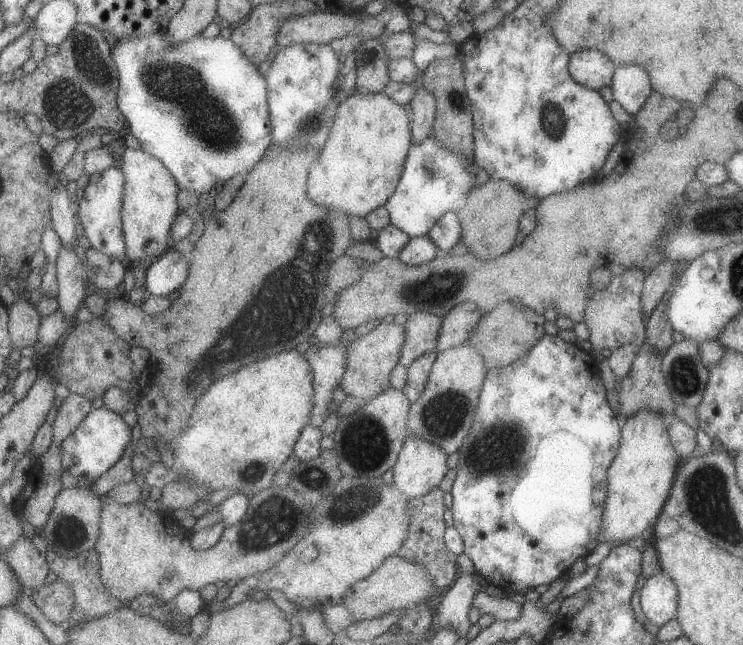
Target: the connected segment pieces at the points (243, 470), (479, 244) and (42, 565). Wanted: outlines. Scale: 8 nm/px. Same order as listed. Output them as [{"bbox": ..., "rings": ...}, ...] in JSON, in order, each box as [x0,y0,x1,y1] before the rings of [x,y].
[{"bbox":[170,349,316,495],"rings":[[[298,349],[292,350],[292,352],[284,352],[280,356],[272,356],[272,358],[265,358],[256,362],[256,364],[250,364],[248,368],[244,367],[240,372],[234,372],[234,374],[228,374],[224,378],[218,378],[209,387],[210,390],[201,396],[200,404],[196,405],[196,412],[193,412],[190,416],[189,427],[185,432],[179,434],[176,440],[170,442],[170,446],[173,449],[175,456],[177,457],[177,466],[182,466],[186,470],[190,470],[196,480],[198,480],[198,487],[201,491],[214,488],[240,490],[242,493],[257,495],[263,490],[269,489],[275,485],[276,477],[279,472],[283,470],[284,465],[296,455],[296,449],[300,440],[300,436],[304,434],[304,430],[312,424],[312,410],[316,406],[316,370],[312,368],[312,362],[308,358],[307,352],[302,352]]]},{"bbox":[457,179,540,260],"rings":[[[489,179],[482,185],[476,185],[468,196],[466,206],[457,212],[462,228],[461,242],[480,260],[496,260],[510,252],[518,236],[520,218],[536,209],[540,201],[538,197],[524,194],[506,180]]]},{"bbox":[5,536,50,592],"rings":[[[26,536],[20,540],[5,553],[5,558],[10,562],[20,580],[24,580],[24,586],[28,592],[43,588],[48,582],[50,574],[50,562],[48,555],[40,552],[32,538]]]}]

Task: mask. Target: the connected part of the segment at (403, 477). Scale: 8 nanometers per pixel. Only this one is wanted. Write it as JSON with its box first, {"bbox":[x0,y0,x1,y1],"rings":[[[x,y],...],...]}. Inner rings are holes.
{"bbox":[392,435,451,499],"rings":[[[408,435],[399,460],[392,467],[393,484],[408,499],[424,496],[438,487],[451,465],[450,456],[438,444]]]}

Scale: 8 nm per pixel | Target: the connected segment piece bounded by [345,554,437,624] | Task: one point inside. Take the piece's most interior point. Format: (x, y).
(399, 584)

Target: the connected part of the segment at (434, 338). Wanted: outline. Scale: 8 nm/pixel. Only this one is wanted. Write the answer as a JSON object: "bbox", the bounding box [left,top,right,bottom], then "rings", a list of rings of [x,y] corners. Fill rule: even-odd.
{"bbox":[399,311,443,367],"rings":[[[432,311],[416,312],[415,315],[410,315],[405,324],[407,344],[403,348],[399,363],[410,367],[420,356],[431,352],[436,353],[443,324],[443,318]]]}

